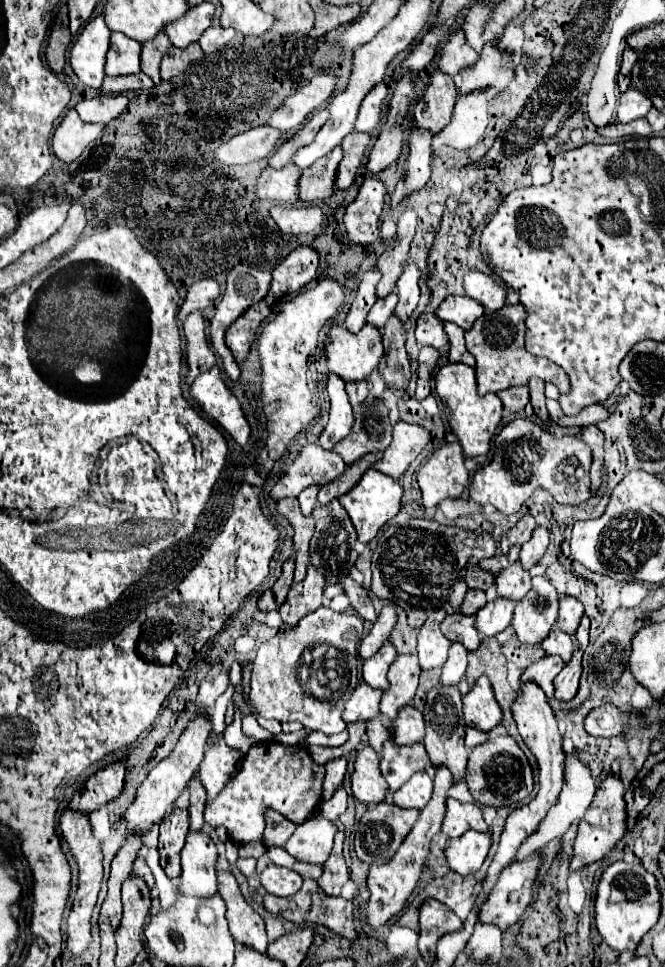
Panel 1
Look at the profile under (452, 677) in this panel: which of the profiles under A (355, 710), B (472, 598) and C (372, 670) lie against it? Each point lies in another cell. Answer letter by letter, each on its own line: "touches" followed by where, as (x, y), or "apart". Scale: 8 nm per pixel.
A: apart
B: apart
C: apart

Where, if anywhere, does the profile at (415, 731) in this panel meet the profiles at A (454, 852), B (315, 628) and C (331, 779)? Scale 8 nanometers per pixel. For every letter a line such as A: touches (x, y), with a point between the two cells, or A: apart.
A: apart
B: apart
C: apart

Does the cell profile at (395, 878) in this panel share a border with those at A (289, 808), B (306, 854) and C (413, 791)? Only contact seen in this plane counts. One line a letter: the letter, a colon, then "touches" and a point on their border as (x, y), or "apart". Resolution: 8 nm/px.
A: apart
B: apart
C: touches (429, 798)

